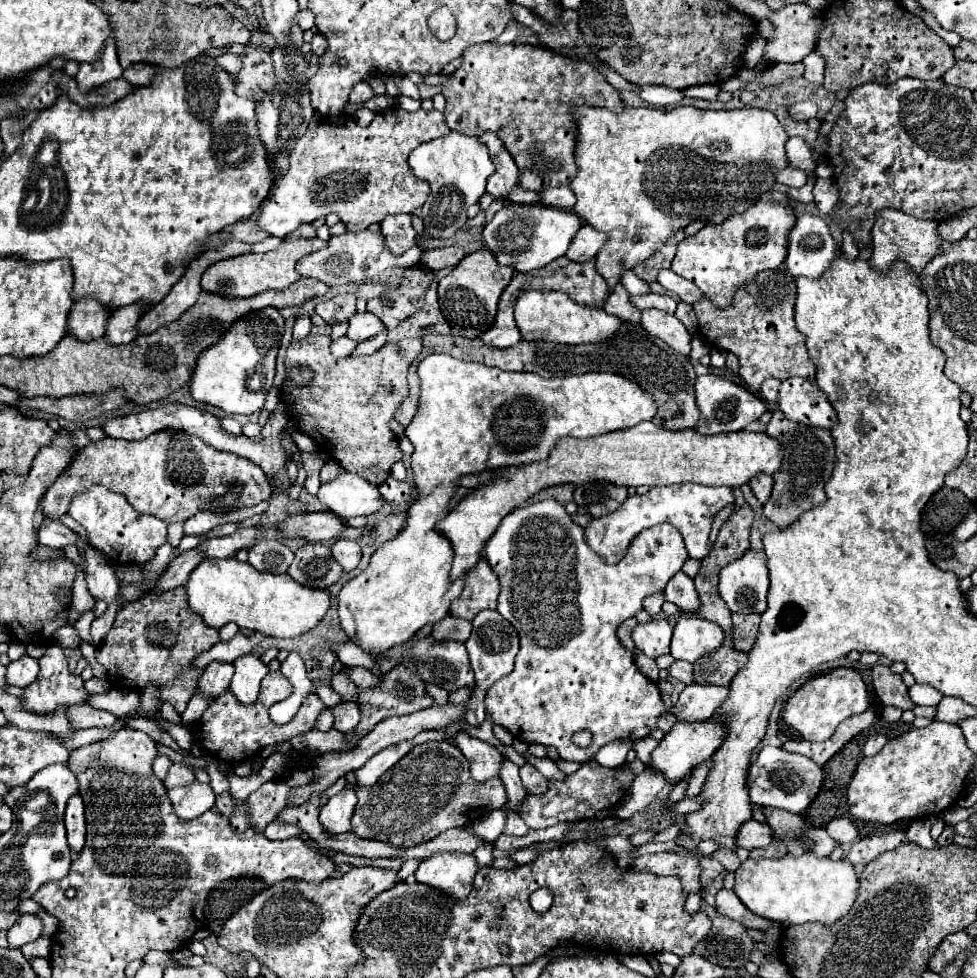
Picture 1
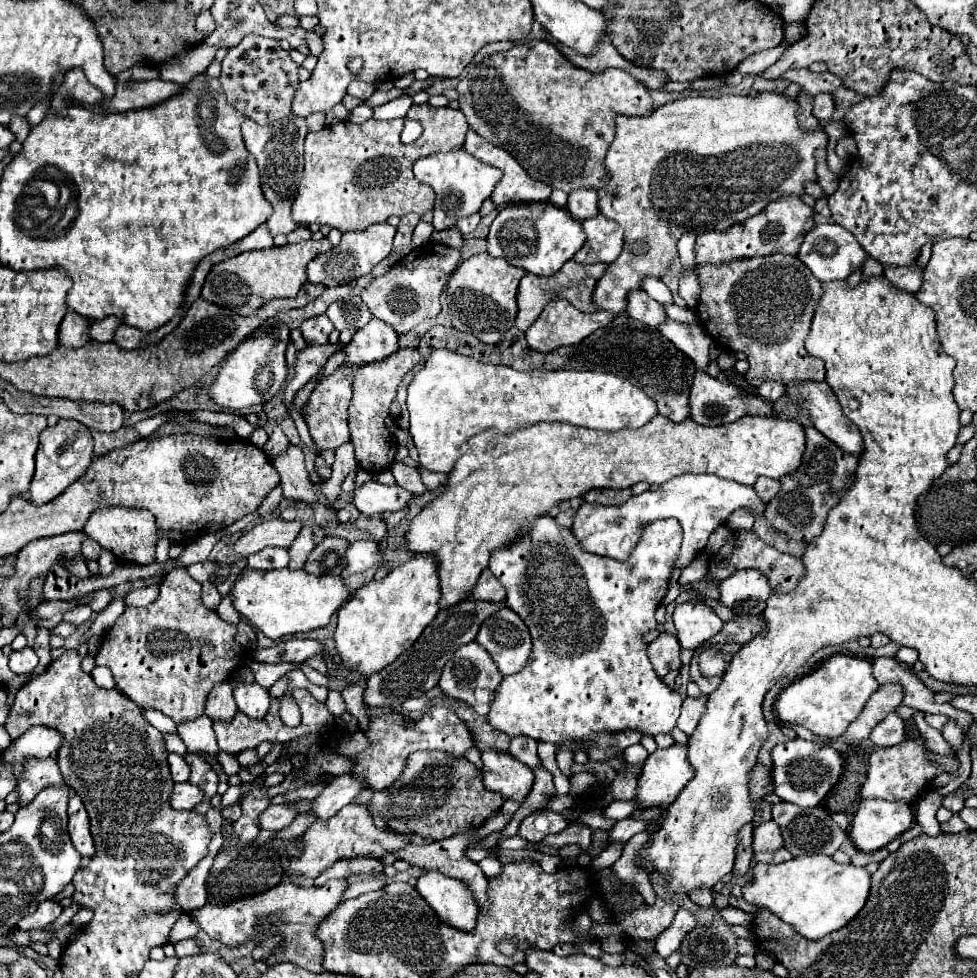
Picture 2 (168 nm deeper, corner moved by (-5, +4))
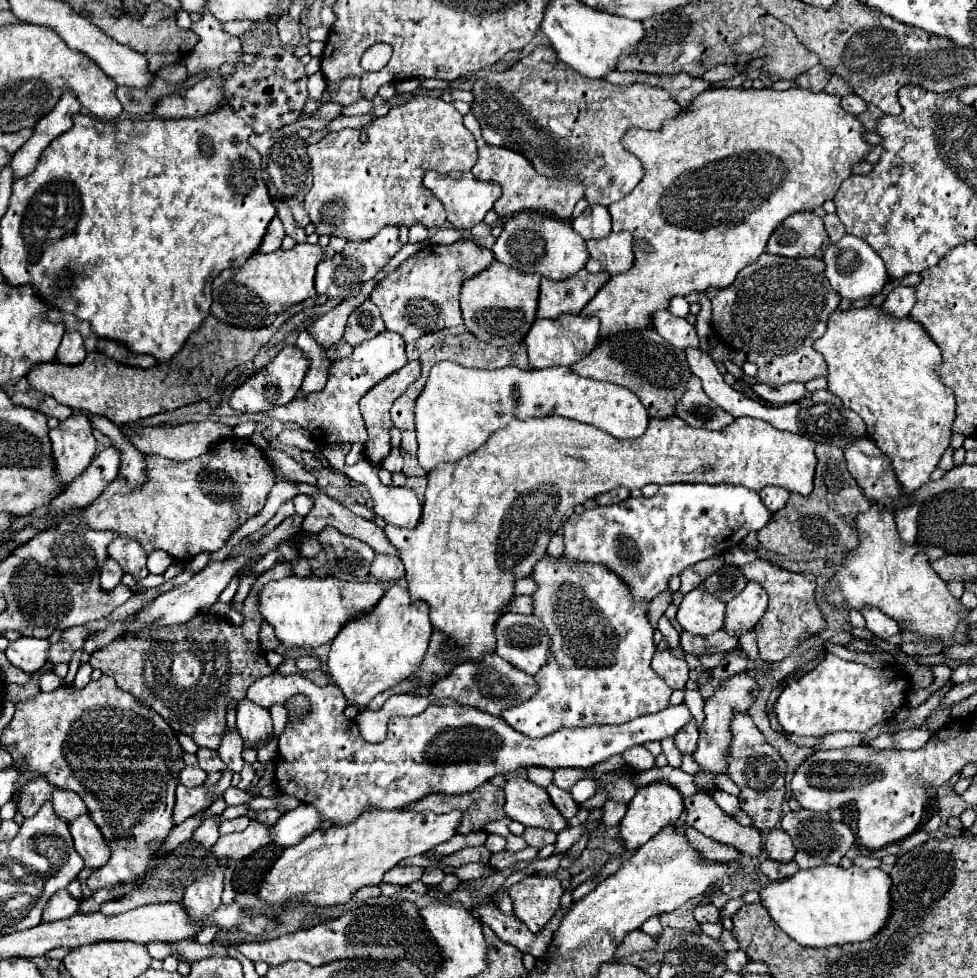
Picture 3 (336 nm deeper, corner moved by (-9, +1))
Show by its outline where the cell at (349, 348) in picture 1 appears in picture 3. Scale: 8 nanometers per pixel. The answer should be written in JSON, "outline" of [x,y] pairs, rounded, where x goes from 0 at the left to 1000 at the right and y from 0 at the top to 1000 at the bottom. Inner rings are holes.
{"outline":[[[324,498],[324,502],[318,506],[320,518],[316,527],[310,531],[310,541],[318,545],[327,545],[333,539],[343,539],[351,547],[363,549],[376,555],[384,565],[404,565],[402,557],[396,553],[392,541],[382,533],[361,527],[355,518],[351,518],[347,512],[339,510],[331,500]]]}

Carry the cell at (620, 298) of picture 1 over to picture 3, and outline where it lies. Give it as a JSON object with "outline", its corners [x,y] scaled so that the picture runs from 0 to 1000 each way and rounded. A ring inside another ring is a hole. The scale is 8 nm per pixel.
{"outline":[[[683,316],[670,318],[666,322],[666,332],[668,336],[687,353],[695,355],[695,357],[703,357],[703,355],[713,355],[715,353],[715,345],[709,332],[703,330],[703,326],[691,324],[687,322]]]}

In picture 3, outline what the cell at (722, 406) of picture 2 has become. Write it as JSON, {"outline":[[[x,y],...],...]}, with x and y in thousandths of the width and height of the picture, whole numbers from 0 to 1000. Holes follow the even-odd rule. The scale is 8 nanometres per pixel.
{"outline":[[[711,383],[705,388],[703,400],[693,414],[693,426],[715,439],[740,439],[750,430],[744,420],[736,418],[736,414],[724,406],[715,385]]]}

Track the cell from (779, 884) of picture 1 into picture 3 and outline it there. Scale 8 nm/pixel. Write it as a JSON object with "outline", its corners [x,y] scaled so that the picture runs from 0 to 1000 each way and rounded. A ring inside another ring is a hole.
{"outline":[[[840,884],[832,889],[818,889],[814,895],[801,901],[787,901],[779,907],[779,925],[787,931],[789,940],[818,966],[822,968],[851,968],[875,962],[892,960],[910,938],[910,909],[912,897],[902,889],[881,889],[871,884],[863,889],[861,884]]]}

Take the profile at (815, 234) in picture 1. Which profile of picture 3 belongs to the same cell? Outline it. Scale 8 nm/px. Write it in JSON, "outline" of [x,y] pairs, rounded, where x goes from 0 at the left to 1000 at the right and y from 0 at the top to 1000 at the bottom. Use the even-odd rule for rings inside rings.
{"outline":[[[869,238],[863,240],[863,244],[859,244],[857,248],[842,253],[840,265],[844,269],[844,283],[849,285],[851,293],[861,304],[867,304],[871,308],[883,306],[883,304],[894,304],[894,302],[902,300],[904,291],[910,287],[910,281],[906,277],[906,269],[896,259],[896,255],[887,246],[883,246],[875,240],[869,240]]]}

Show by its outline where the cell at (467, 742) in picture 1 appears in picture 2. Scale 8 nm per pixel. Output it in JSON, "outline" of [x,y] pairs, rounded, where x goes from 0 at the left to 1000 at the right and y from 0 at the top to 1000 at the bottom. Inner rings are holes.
{"outline":[[[505,765],[492,769],[492,777],[496,781],[494,800],[498,808],[511,810],[515,818],[537,818],[546,804],[546,789],[539,787],[539,783],[535,783],[523,771],[509,769]]]}

